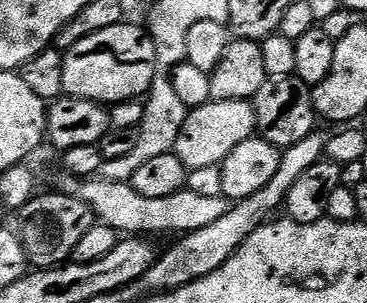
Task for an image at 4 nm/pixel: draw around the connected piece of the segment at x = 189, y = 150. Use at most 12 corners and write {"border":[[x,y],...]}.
{"border":[[252,101],[191,110],[176,140],[189,169],[223,165],[257,132]]}

